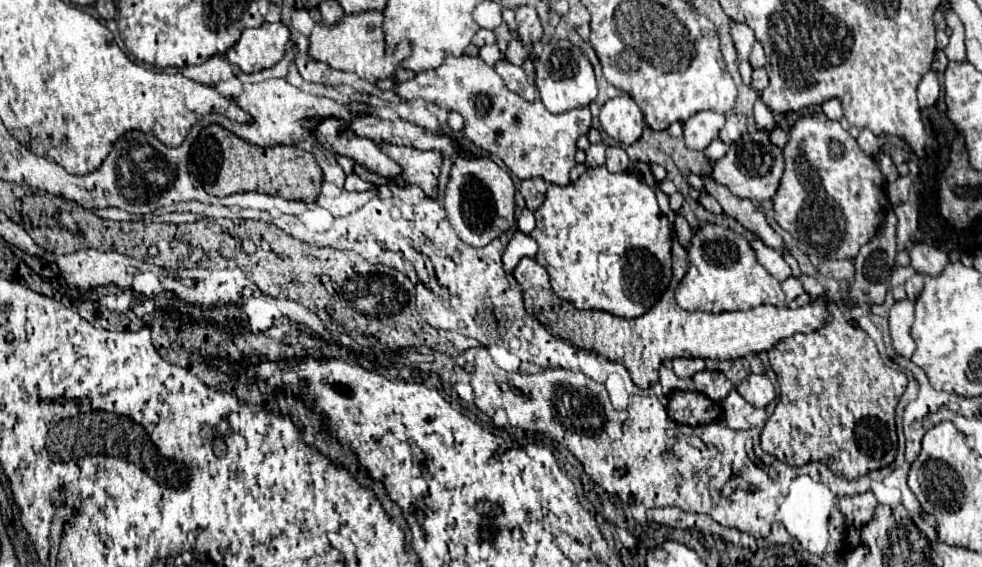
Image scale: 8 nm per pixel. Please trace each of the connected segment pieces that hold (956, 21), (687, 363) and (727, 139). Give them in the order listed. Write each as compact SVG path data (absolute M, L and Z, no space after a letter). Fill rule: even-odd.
M947 10L947 12L945 12L945 22L947 22L947 26L952 30L949 44L947 48L945 48L947 58L949 58L949 60L965 60L965 30L961 20L957 14L953 14L953 10Z
M675 358L673 370L681 378L691 378L693 374L705 370L705 360L703 358Z
M729 114L727 122L719 133L719 138L725 144L731 144L733 140L739 140L747 128L747 116L743 114Z

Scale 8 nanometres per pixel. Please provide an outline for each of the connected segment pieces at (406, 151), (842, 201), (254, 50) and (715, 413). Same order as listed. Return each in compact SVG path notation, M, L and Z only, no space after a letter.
M381 142L379 148L401 166L401 178L405 184L417 184L429 198L437 196L437 176L443 160L437 150L417 150L389 142Z
M823 112L801 116L793 124L789 142L783 146L783 160L785 172L773 198L775 222L793 238L797 238L801 252L809 256L823 260L853 260L859 248L873 238L873 232L877 232L881 220L885 218L885 178L875 160L863 154L857 140L847 130L843 130L837 120L829 120Z
M263 22L259 28L247 28L241 40L227 50L227 60L237 64L245 74L275 66L287 50L291 32L283 22Z
M675 392L669 400L669 418L679 424L699 426L721 418L721 406L701 392Z

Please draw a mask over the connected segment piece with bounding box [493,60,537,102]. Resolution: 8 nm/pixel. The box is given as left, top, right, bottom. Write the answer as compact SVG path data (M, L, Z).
M499 60L495 66L495 72L503 78L503 82L507 84L509 90L517 92L521 98L533 102L537 98L537 90L535 84L531 84L531 80L527 78L527 74L523 72L523 68L513 66L509 60Z

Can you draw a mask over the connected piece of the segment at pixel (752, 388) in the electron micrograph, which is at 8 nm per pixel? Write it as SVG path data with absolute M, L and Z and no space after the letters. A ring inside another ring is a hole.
M749 374L745 380L741 380L741 384L737 386L737 392L753 408L765 408L769 402L775 400L775 388L765 374L761 374L761 376Z

